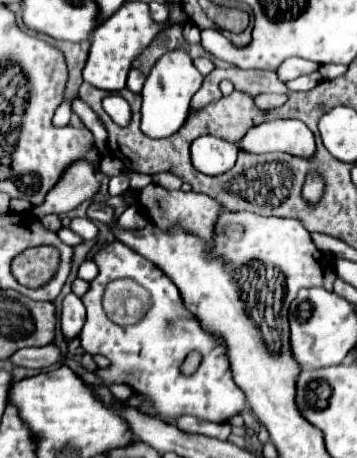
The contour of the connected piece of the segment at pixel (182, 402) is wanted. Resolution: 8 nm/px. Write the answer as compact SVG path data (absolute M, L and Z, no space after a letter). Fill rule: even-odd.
M118 240L96 250L92 260L100 272L82 296L86 306L86 322L78 338L84 352L102 354L110 360L108 368L96 368L96 376L104 384L124 384L132 388L136 396L148 398L154 410L164 418L180 418L188 414L210 422L228 422L232 416L240 414L246 408L246 398L236 382L232 382L232 370L228 366L224 346L216 342L216 334L208 334L208 330L192 318L192 312L186 310L176 284L156 264L148 262L136 250ZM116 278L132 278L140 286L148 286L150 310L132 326L114 324L102 308L104 288ZM190 352L198 352L202 362L194 374L186 376L180 366Z

